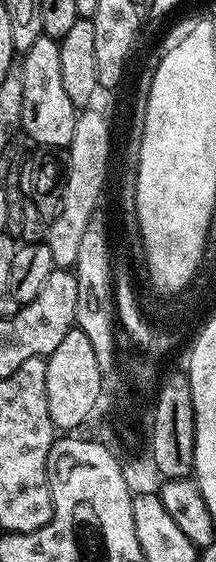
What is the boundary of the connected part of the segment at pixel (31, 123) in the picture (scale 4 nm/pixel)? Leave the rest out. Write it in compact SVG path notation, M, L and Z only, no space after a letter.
M44 33L39 37L39 41L35 41L35 45L31 45L31 49L27 49L19 59L23 73L21 130L33 143L34 141L42 143L40 146L45 149L68 148L71 137L75 137L75 121L79 111L63 89L61 65L58 40Z

